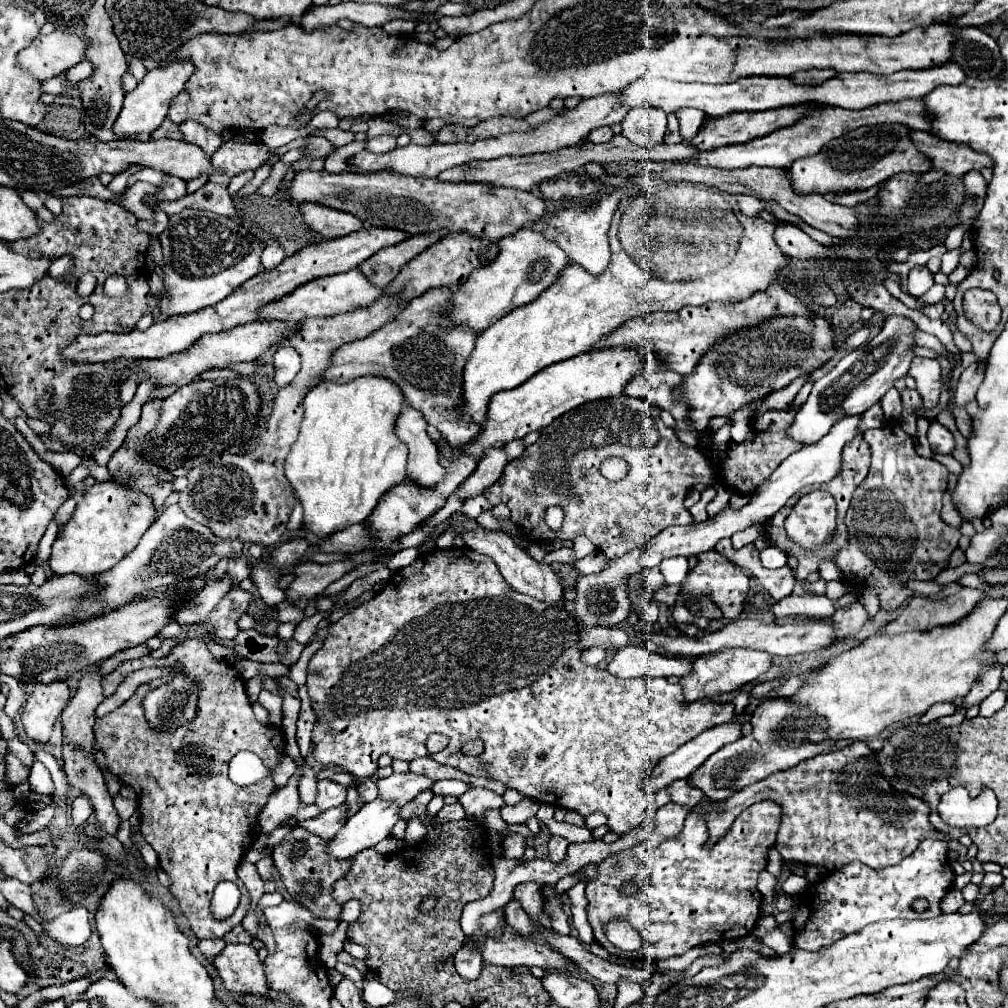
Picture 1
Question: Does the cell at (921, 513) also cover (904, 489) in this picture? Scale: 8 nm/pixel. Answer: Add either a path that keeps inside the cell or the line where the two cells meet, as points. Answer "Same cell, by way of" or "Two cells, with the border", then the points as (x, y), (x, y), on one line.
Same cell, by way of (908, 503)

